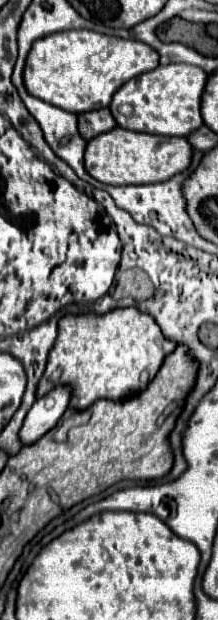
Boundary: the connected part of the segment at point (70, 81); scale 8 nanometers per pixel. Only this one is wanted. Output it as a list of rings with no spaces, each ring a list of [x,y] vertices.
[[[89,29],[63,31],[41,37],[33,43],[23,69],[25,89],[59,109],[79,115],[83,107],[109,107],[113,91],[125,81],[159,65],[159,55],[137,39],[121,39]]]

